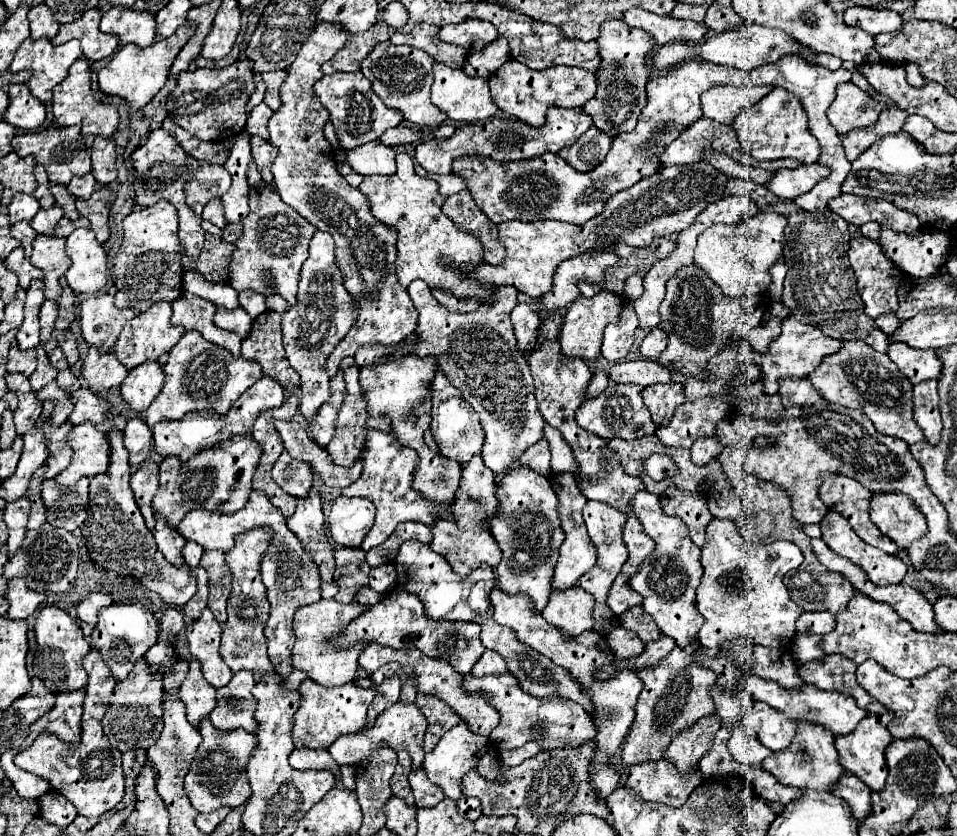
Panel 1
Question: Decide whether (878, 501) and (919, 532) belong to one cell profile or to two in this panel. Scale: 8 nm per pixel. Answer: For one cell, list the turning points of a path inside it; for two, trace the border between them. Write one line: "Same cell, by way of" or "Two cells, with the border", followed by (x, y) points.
Same cell, by way of (894, 501)

